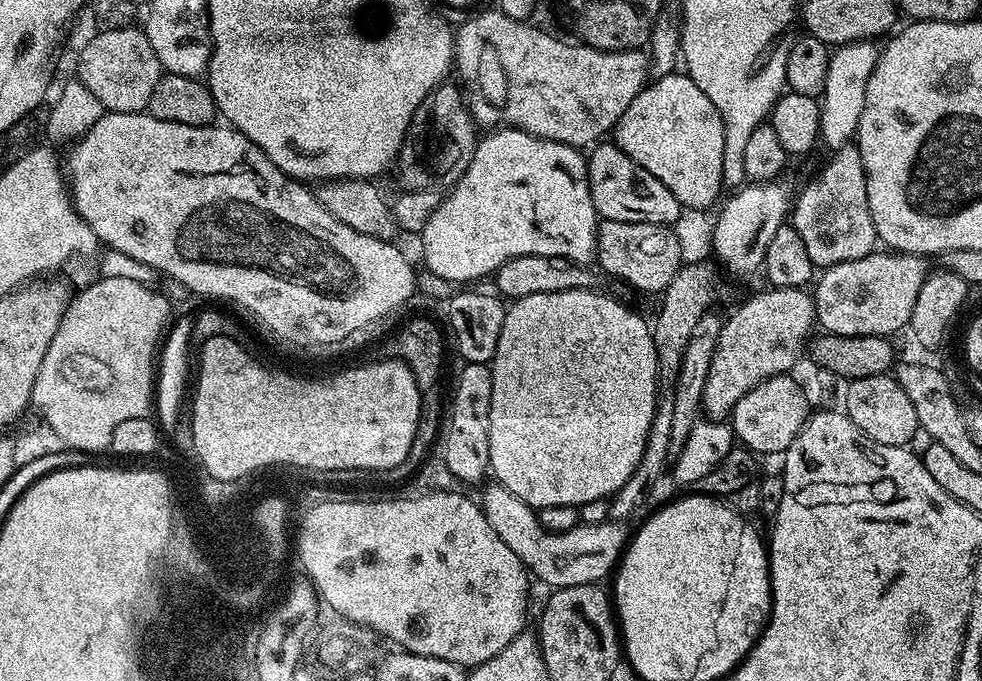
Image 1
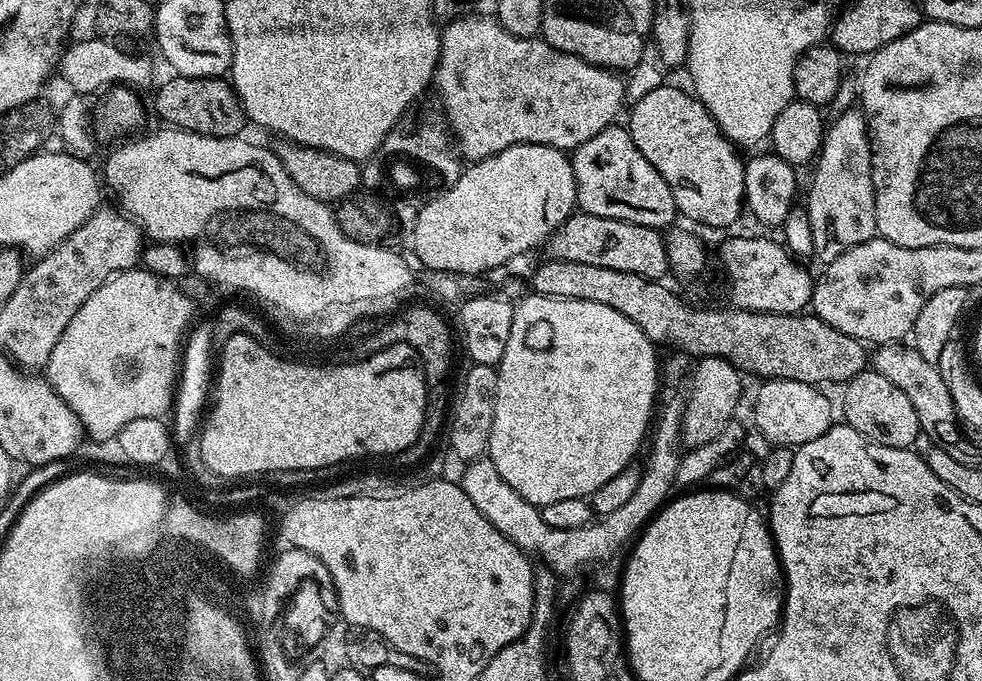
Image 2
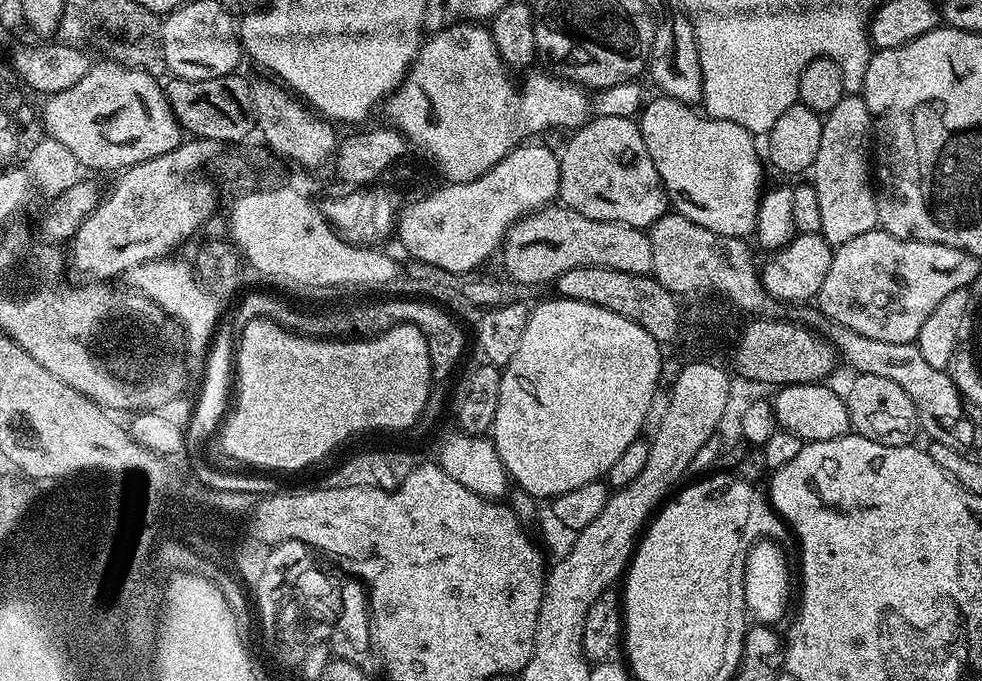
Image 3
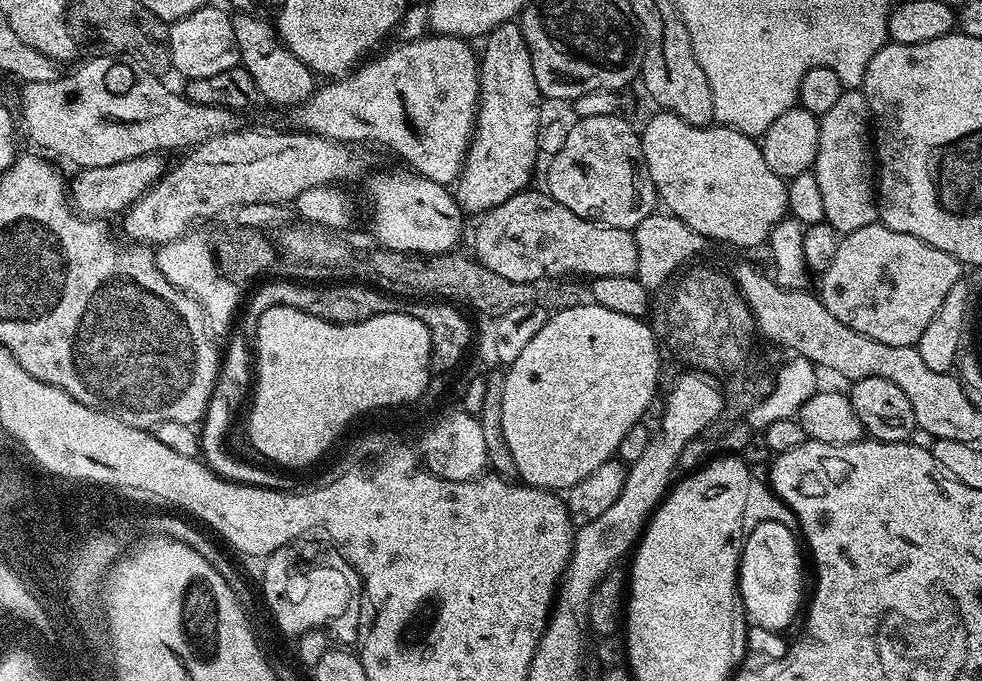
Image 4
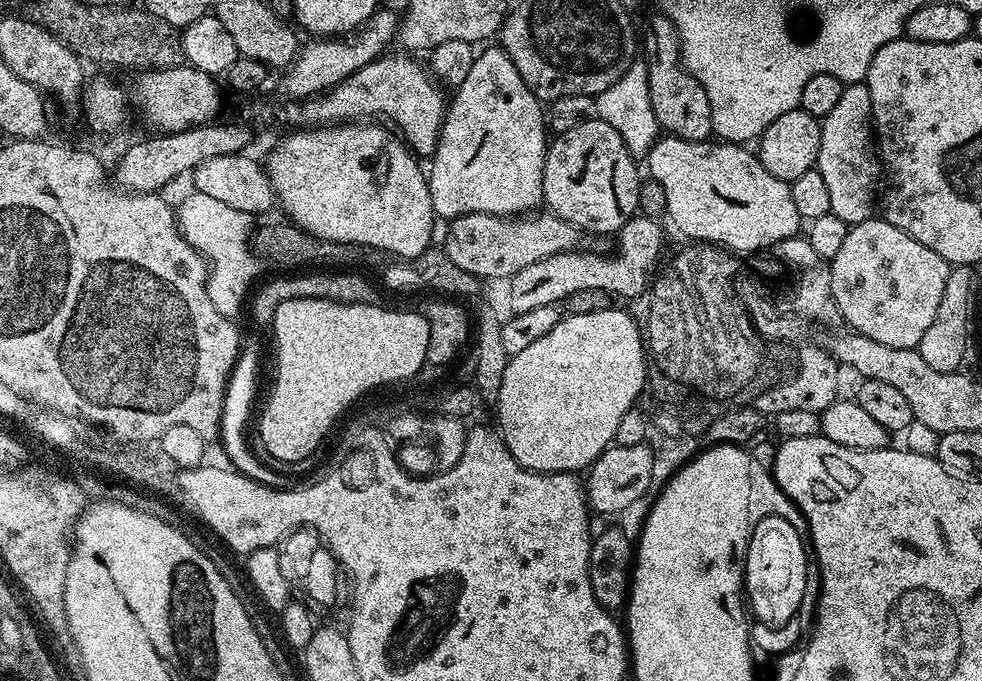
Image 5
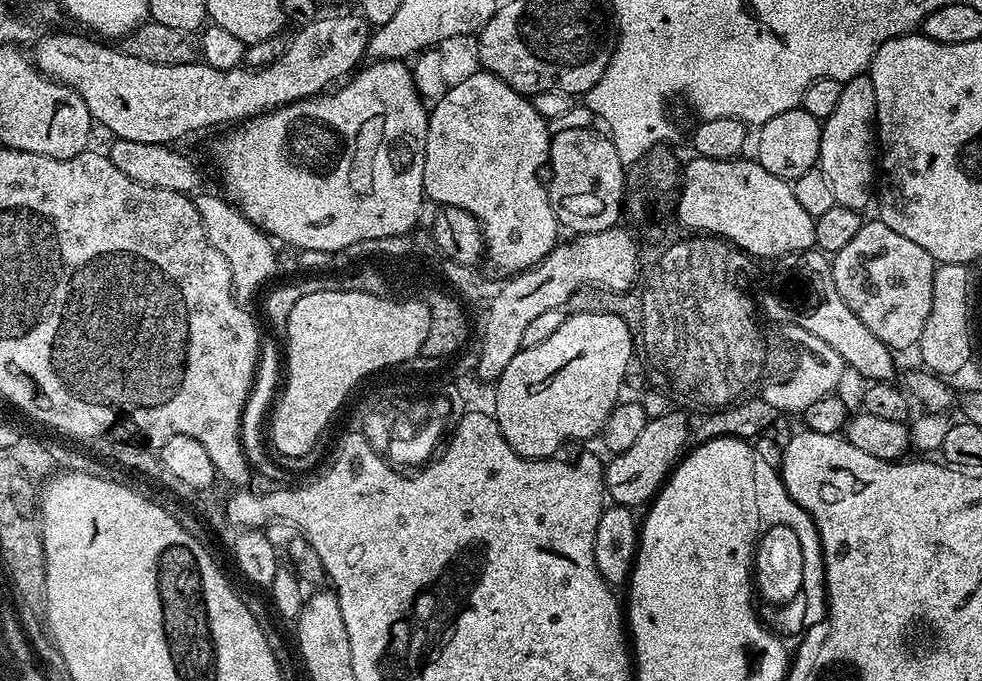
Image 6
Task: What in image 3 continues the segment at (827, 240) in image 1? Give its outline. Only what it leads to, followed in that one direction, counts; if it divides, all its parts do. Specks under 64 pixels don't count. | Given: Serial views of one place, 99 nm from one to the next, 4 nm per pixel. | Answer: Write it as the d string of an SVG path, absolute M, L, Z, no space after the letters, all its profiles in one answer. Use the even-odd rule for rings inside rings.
M845 94L842 102L838 102L834 110L827 112L823 121L822 142L818 146L818 158L814 158L810 169L810 183L816 187L822 209L822 226L819 233L827 238L829 244L839 246L850 242L850 238L858 238L858 234L873 231L878 224L876 188L873 173L870 171L870 145L874 140L874 125L870 110L860 94Z

